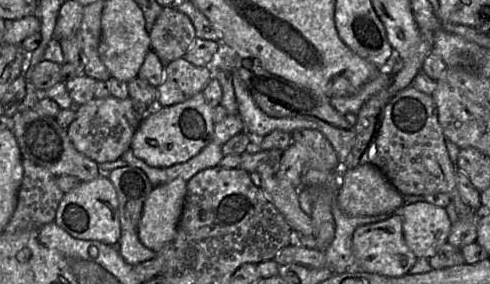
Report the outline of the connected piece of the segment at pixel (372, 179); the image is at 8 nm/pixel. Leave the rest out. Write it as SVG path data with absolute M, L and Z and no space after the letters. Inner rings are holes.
M367 163L341 172L336 202L340 209L349 216L393 214L404 204L402 195L391 184L385 174L373 163Z

